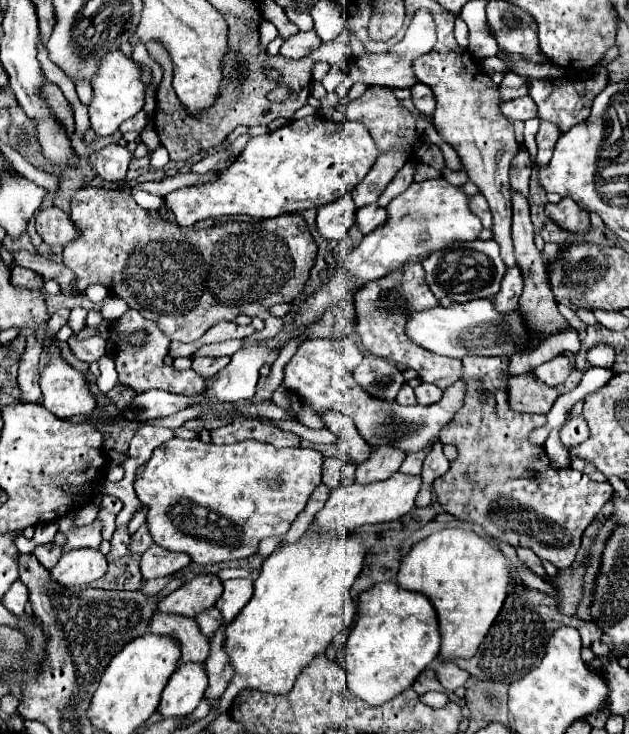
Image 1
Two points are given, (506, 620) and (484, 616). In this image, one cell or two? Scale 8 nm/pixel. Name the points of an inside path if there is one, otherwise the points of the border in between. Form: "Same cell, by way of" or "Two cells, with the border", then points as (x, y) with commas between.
Two cells, with the border (455, 662), (456, 660), (470, 659), (477, 653), (489, 629), (495, 622), (507, 598), (509, 588), (513, 583)

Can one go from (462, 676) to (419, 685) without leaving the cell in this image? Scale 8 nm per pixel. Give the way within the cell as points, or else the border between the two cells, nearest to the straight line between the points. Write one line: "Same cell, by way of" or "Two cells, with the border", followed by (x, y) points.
Two cells, with the border (431, 665), (433, 666), (433, 669), (435, 670), (436, 676), (439, 678), (441, 685), (443, 685), (443, 687), (446, 689), (446, 692)

